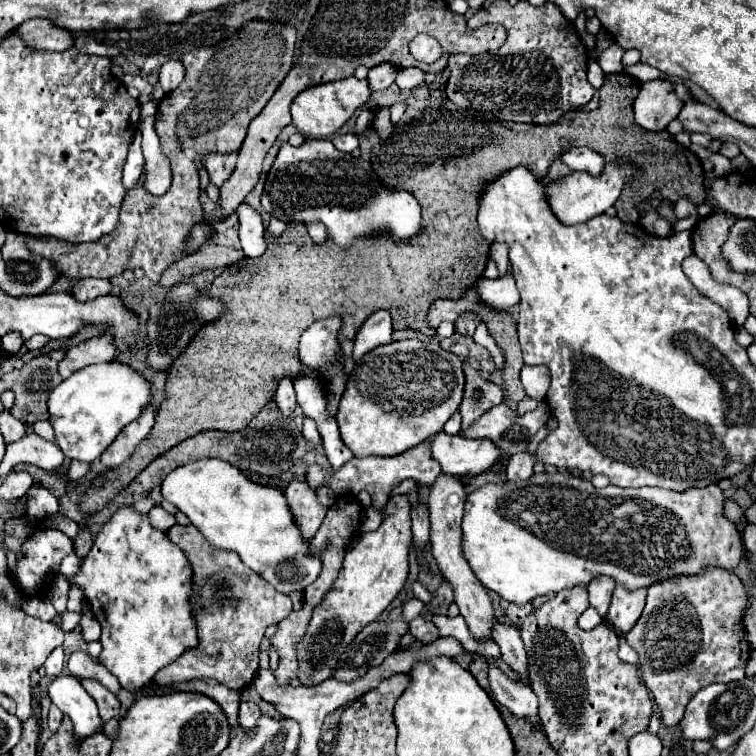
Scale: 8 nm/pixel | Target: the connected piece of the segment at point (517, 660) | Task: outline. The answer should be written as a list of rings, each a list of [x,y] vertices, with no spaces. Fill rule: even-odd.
[[[500,623],[500,627],[496,627],[496,645],[502,651],[504,663],[512,671],[516,671],[518,681],[528,685],[530,683],[528,659],[526,659],[526,649],[524,649],[524,643],[520,639],[520,633],[514,627],[510,627],[506,623]]]

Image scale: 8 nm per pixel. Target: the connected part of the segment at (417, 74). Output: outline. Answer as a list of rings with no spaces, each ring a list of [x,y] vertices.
[[[415,67],[402,69],[398,74],[395,83],[400,89],[412,89],[423,83],[425,74],[424,71]]]

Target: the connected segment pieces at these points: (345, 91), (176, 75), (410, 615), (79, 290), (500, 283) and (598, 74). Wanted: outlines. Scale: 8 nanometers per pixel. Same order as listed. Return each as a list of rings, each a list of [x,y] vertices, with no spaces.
[[[348,77],[348,79],[340,79],[340,81],[328,81],[328,83],[308,87],[300,95],[296,95],[296,99],[292,101],[292,125],[304,137],[312,137],[312,139],[330,137],[354,115],[356,109],[364,107],[370,101],[370,95],[372,93],[368,89],[368,81],[366,79],[360,81],[356,77]]]
[[[168,59],[162,67],[160,67],[160,85],[162,89],[168,93],[172,89],[176,89],[184,79],[184,67],[180,61],[172,61]]]
[[[408,599],[406,603],[404,603],[404,611],[402,611],[402,615],[404,615],[404,619],[414,619],[416,615],[420,615],[422,613],[422,609],[424,609],[424,603],[420,601],[420,599]]]
[[[86,277],[86,279],[80,279],[74,289],[72,289],[72,295],[78,299],[78,301],[92,301],[96,297],[102,297],[102,295],[108,295],[110,291],[110,281],[108,279],[94,279],[94,277]]]
[[[506,273],[494,281],[480,279],[478,281],[478,295],[484,305],[498,309],[498,311],[510,309],[520,301],[520,293],[518,293],[512,273]]]
[[[590,65],[588,67],[588,81],[592,83],[592,87],[594,89],[600,89],[602,87],[602,83],[604,83],[604,71],[602,71],[602,67],[600,65]]]

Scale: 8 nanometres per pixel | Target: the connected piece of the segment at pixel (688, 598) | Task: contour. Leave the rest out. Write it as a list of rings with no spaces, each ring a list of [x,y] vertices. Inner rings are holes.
[[[706,567],[700,575],[678,575],[648,587],[648,601],[638,623],[626,633],[626,641],[640,655],[640,677],[654,697],[660,709],[662,721],[670,727],[682,719],[684,707],[692,695],[710,683],[730,683],[744,679],[744,667],[748,661],[748,641],[744,639],[744,629],[740,615],[746,607],[746,589],[742,581],[720,567]]]

